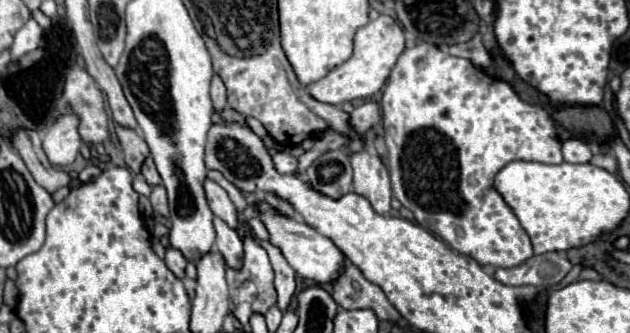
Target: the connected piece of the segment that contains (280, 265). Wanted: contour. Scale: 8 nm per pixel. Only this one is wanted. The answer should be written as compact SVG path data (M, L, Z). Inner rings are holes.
M254 234L253 237L269 253L269 259L271 259L273 271L275 271L275 289L277 289L277 295L279 295L277 307L285 313L289 309L293 295L295 295L295 271L289 267L287 259L283 257L279 247L271 245L268 241L258 239Z

